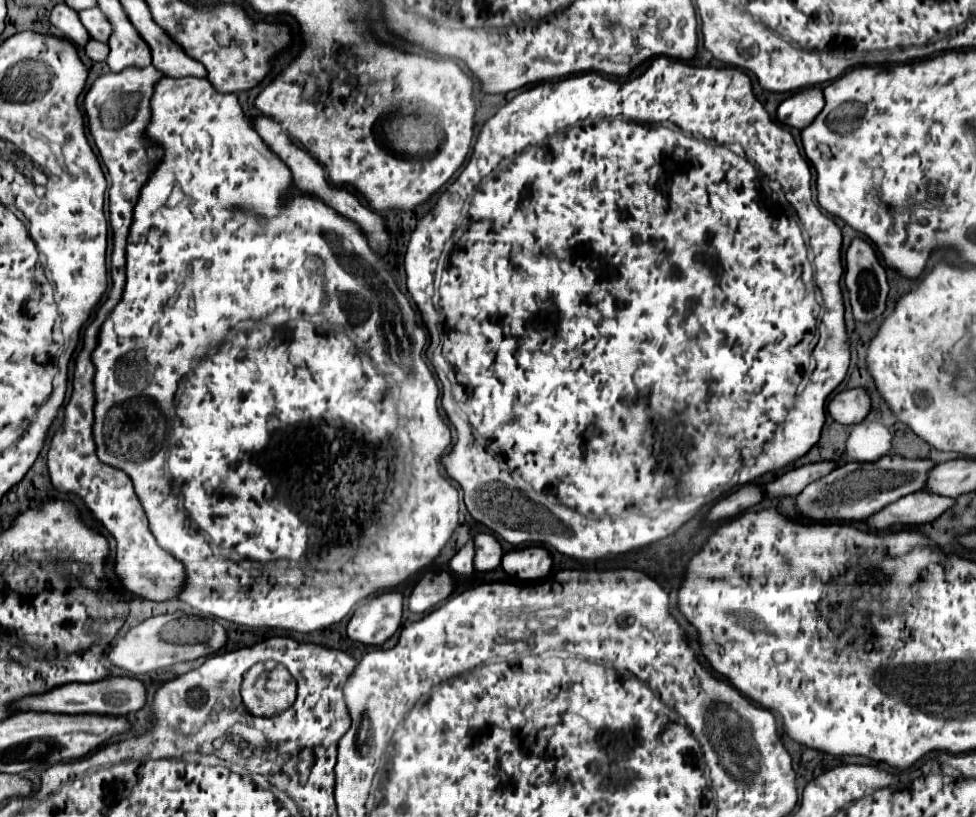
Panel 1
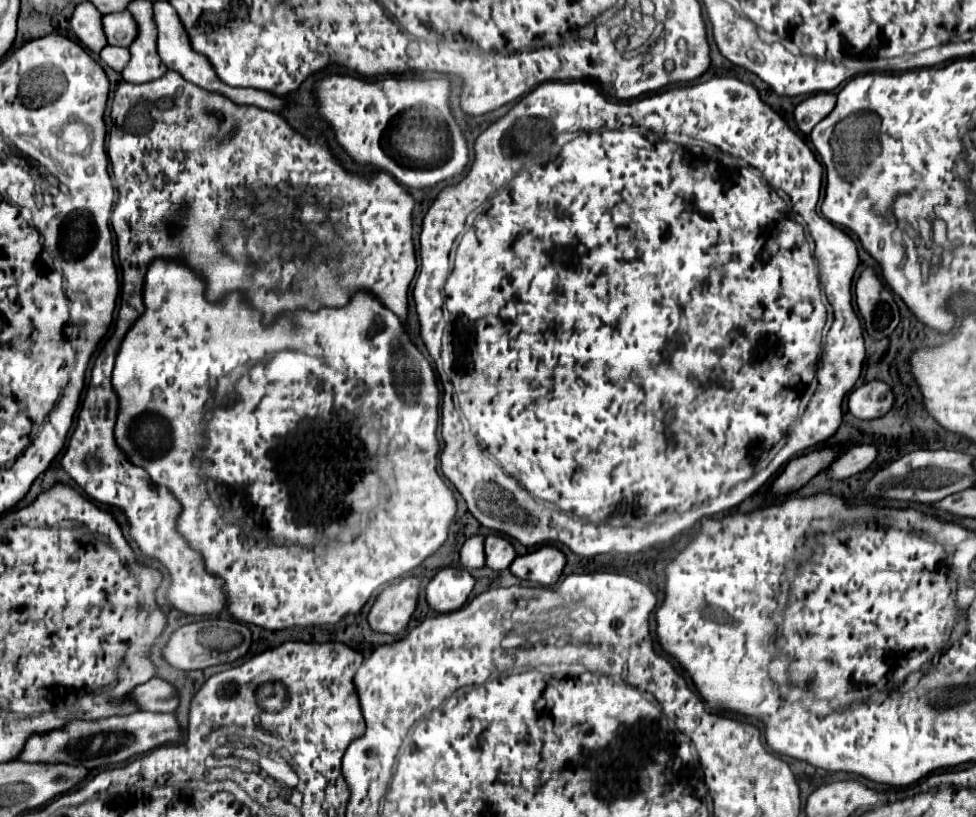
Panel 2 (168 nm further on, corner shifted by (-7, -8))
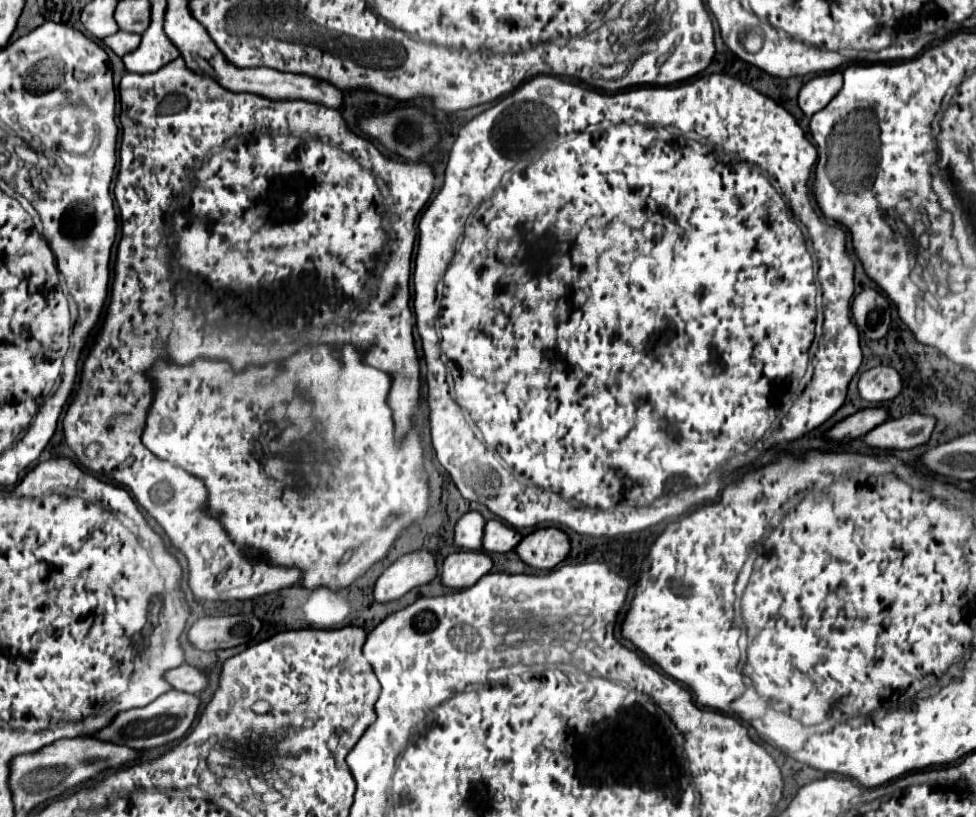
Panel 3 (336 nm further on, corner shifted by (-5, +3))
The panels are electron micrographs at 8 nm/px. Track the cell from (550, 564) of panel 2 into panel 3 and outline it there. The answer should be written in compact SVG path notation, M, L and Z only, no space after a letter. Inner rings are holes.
M542 527L526 535L514 549L518 557L534 567L550 571L558 563L562 563L570 551L570 541L566 533L558 531L556 527Z

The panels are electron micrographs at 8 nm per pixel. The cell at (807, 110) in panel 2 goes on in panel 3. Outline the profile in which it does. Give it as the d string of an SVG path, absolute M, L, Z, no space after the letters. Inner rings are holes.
M826 73L810 79L798 95L798 105L806 117L824 109L842 87L842 73Z

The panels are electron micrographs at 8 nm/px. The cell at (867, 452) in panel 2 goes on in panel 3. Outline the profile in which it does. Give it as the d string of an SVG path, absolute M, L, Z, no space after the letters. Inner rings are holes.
M904 415L874 427L864 435L864 443L872 449L914 449L930 439L934 423L926 415Z

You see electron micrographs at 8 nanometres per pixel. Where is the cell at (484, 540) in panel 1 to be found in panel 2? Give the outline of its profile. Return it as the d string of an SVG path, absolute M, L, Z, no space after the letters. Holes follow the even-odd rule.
M498 534L486 536L486 566L492 570L506 570L516 558L512 542Z

